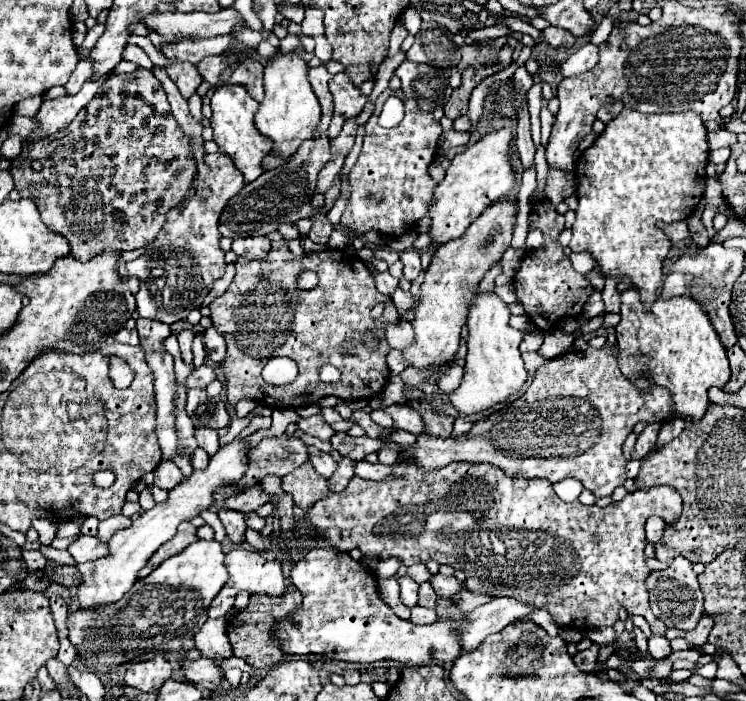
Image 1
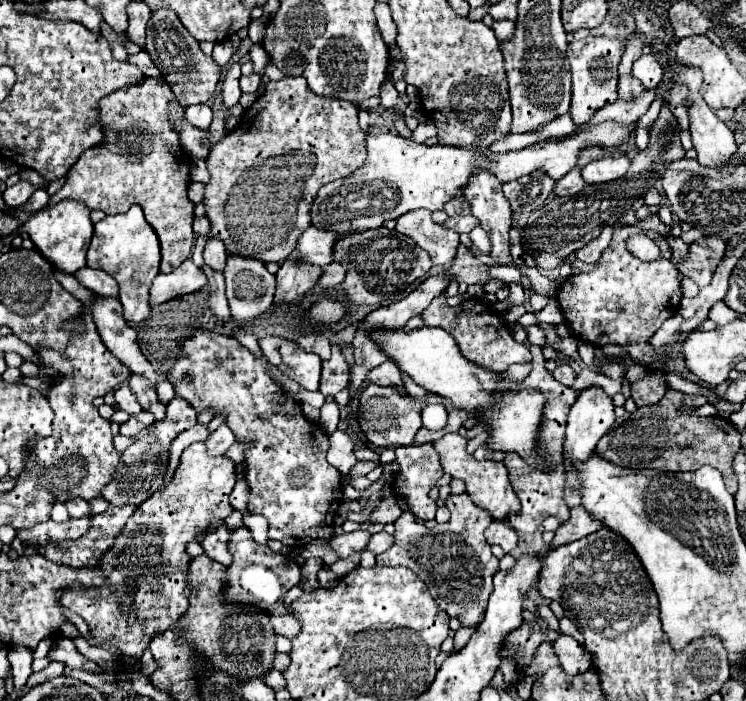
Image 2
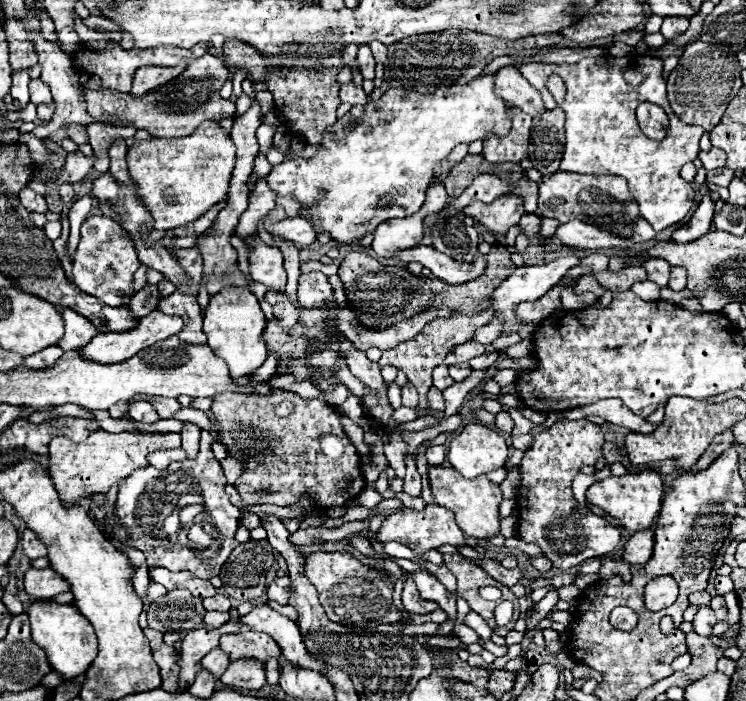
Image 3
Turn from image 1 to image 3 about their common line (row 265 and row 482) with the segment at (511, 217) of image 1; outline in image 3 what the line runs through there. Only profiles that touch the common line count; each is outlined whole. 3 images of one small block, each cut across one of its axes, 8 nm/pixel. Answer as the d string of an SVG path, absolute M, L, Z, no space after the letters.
M430 466L428 472L430 488L434 494L436 504L442 504L446 508L452 508L456 514L458 526L476 540L486 540L490 536L500 534L500 512L498 506L502 502L502 490L498 484L490 482L488 476L476 476L472 480L466 480L450 466Z

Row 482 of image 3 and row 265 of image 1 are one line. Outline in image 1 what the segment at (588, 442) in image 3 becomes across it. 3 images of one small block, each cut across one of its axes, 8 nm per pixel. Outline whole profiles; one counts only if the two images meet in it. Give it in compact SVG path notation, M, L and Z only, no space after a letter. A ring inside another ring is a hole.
M534 204L532 214L528 218L530 228L538 228L544 235L544 245L534 254L526 256L520 264L520 270L514 276L514 288L520 304L524 306L530 320L536 324L538 330L552 330L558 320L562 318L578 318L584 310L586 300L594 292L586 276L578 274L570 260L564 256L558 236L565 229L565 218L556 212L552 204ZM557 229L557 230L556 230ZM556 240L556 242L554 242ZM536 256L536 258L532 258Z

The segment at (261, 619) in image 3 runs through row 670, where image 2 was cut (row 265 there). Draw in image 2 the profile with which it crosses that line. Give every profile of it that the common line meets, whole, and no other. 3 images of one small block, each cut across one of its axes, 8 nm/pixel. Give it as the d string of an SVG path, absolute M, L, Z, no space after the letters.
M310 226L298 240L296 254L298 254L298 258L304 258L316 266L326 266L332 262L334 240L338 240L338 236L340 234L336 234L336 232L328 232L328 230Z

